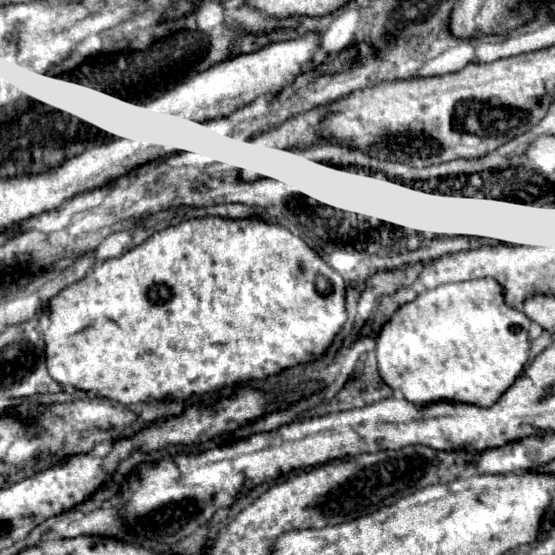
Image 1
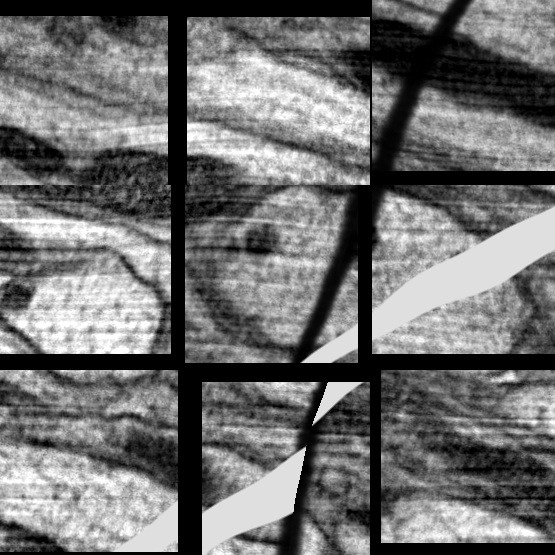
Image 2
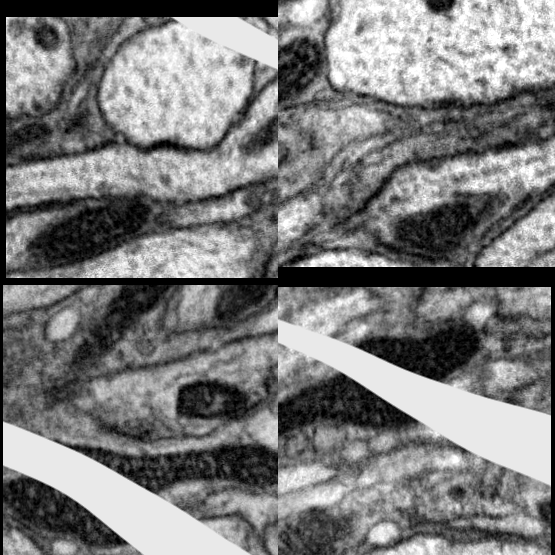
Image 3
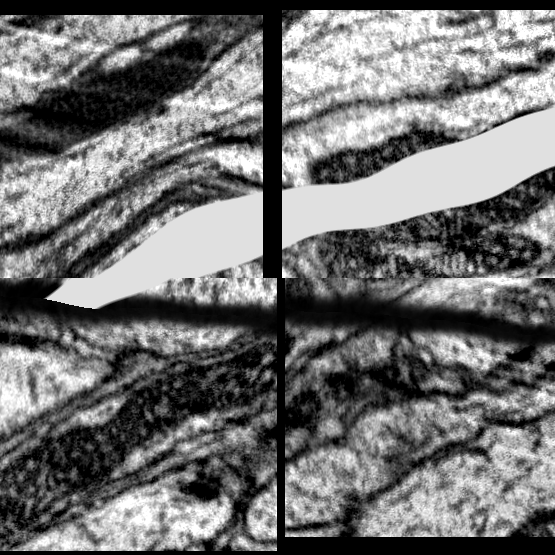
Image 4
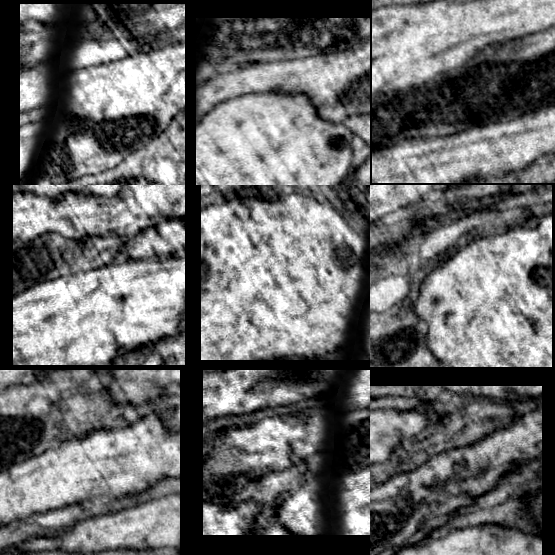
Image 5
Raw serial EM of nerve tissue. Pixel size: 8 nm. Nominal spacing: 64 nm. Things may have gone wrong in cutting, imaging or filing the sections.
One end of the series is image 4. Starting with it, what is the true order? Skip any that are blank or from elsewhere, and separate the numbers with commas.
4, 2, 5, 1, 3

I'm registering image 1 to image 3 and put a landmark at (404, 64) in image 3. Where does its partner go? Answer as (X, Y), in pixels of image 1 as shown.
(125, 362)

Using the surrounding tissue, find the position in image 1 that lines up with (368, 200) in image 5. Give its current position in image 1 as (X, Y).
(326, 221)

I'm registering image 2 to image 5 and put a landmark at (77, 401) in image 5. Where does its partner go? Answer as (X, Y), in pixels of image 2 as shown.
(319, 34)

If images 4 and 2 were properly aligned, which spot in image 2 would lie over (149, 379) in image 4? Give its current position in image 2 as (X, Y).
(422, 393)

